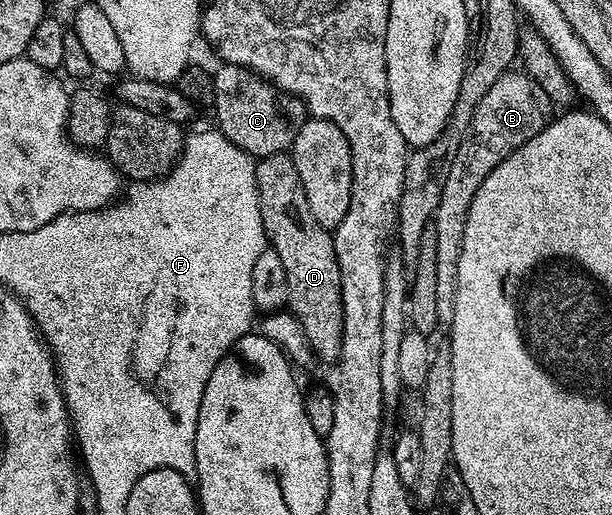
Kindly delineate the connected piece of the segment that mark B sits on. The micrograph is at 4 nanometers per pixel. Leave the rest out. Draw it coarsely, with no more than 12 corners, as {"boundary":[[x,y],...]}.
{"boundary":[[524,71],[500,77],[443,183],[435,230],[439,322],[452,326],[475,191],[554,116]]}

